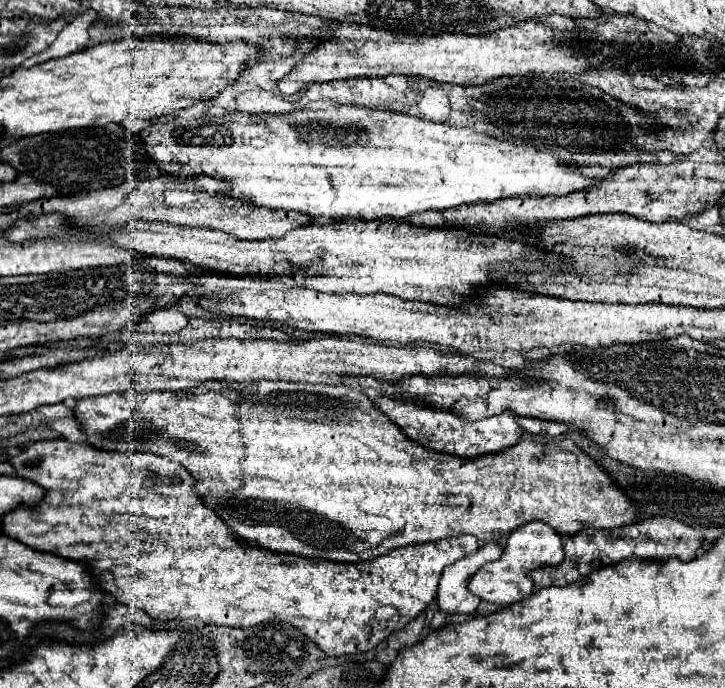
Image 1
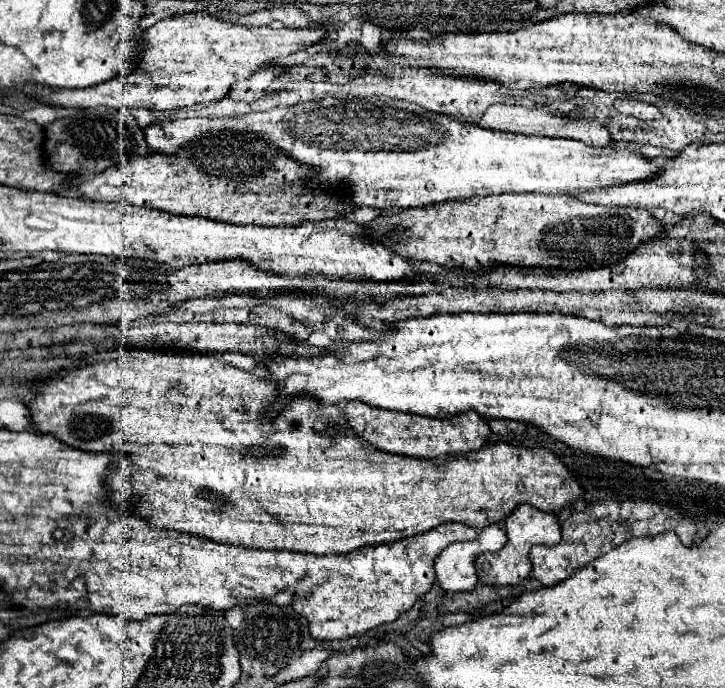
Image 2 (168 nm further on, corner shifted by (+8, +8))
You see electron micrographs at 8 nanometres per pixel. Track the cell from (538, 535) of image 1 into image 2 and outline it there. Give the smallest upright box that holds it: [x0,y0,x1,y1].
[476,505,560,587]

